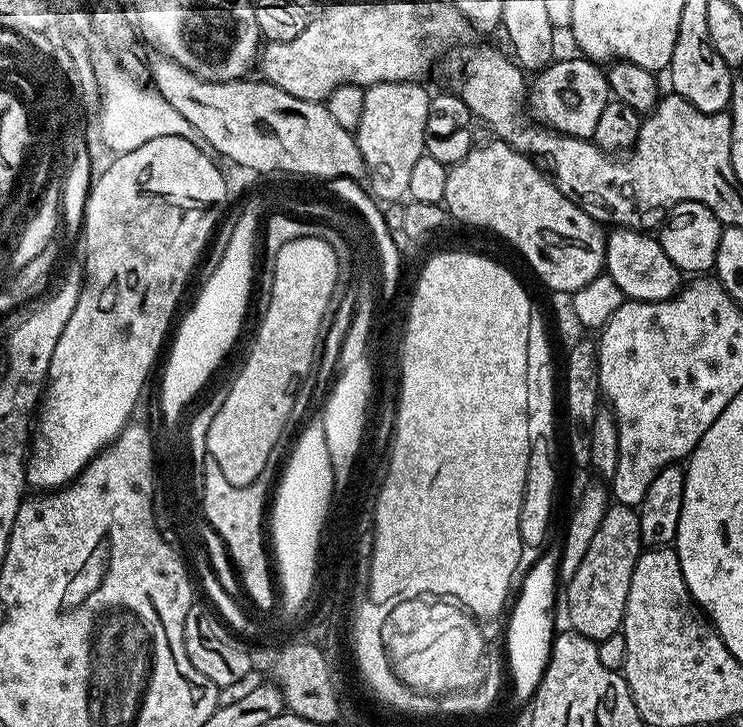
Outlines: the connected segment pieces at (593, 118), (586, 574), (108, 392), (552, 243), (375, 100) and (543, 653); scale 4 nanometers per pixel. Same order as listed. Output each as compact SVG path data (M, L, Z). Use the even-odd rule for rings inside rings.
M575 55L569 60L553 59L547 68L535 73L533 80L536 81L533 84L531 81L526 92L526 108L531 119L551 131L579 140L592 140L598 118L602 118L602 110L606 110L610 99L608 77L597 61Z
M613 503L606 510L582 562L578 562L574 578L566 584L571 631L599 642L623 629L630 578L634 574L634 566L641 551L639 511L627 508L625 504Z
M154 138L142 146L129 152L119 153L116 160L104 173L95 177L85 202L82 241L84 240L84 285L78 298L78 306L74 306L74 314L70 314L70 322L66 322L66 330L62 330L62 338L58 338L58 346L54 346L54 358L50 358L50 370L38 411L34 416L34 431L30 436L30 451L26 456L26 484L32 490L55 490L67 486L76 479L78 473L85 468L95 456L107 448L120 431L133 419L132 411L140 400L140 391L152 372L152 363L164 344L164 335L168 327L173 327L172 315L180 304L180 295L220 220L220 207L228 200L230 185L224 178L224 173L213 162L211 155L205 149L194 146L194 142L186 142L186 138Z
M491 142L473 146L462 162L451 165L446 178L443 207L453 221L489 228L504 240L509 240L524 255L524 260L536 271L536 276L548 288L571 294L582 290L586 282L594 282L604 271L605 229L600 229L573 197L563 193L533 161L508 144Z
M382 82L364 89L361 120L354 135L364 159L366 184L377 201L400 200L408 196L410 166L425 155L424 131L430 92L420 82Z
M545 547L533 566L525 574L518 588L518 595L510 608L506 620L508 628L508 660L506 656L506 676L512 679L512 700L516 704L527 705L536 695L544 672L548 669L548 659L552 657L552 607L556 604L556 584L560 570L560 548Z

